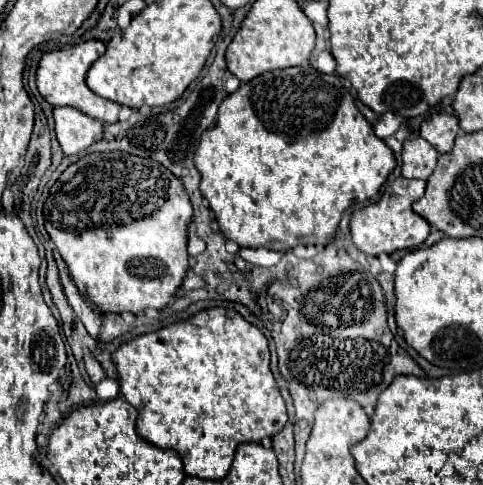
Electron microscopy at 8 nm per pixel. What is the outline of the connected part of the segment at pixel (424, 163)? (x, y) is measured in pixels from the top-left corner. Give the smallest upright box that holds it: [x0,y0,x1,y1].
[402,138,438,180]

